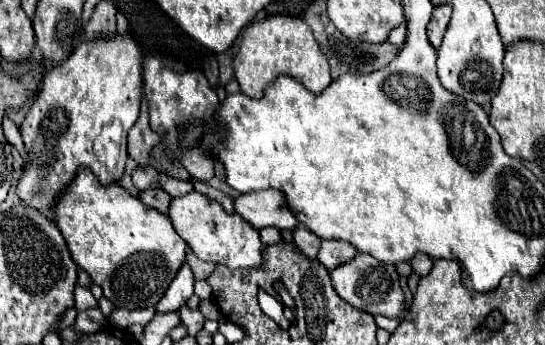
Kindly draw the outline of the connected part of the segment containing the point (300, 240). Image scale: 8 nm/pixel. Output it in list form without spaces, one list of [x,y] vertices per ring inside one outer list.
[[[298,226],[298,228],[294,228],[292,236],[294,236],[294,244],[296,244],[308,258],[314,258],[314,256],[316,256],[316,252],[318,252],[318,248],[320,248],[320,238],[318,238],[314,232],[308,232],[308,228]]]

